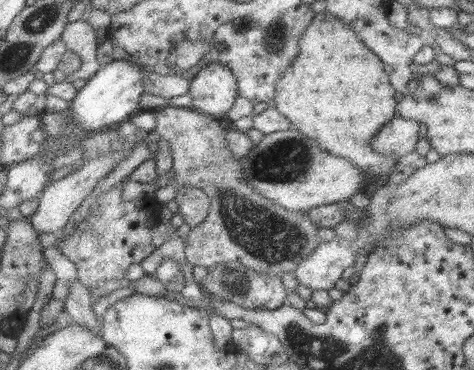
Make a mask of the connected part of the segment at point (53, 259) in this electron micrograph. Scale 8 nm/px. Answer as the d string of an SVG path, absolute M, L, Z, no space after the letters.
M57 244L45 247L43 256L56 277L51 296L64 304L68 297L70 282L78 278L77 268L69 258L62 254Z

